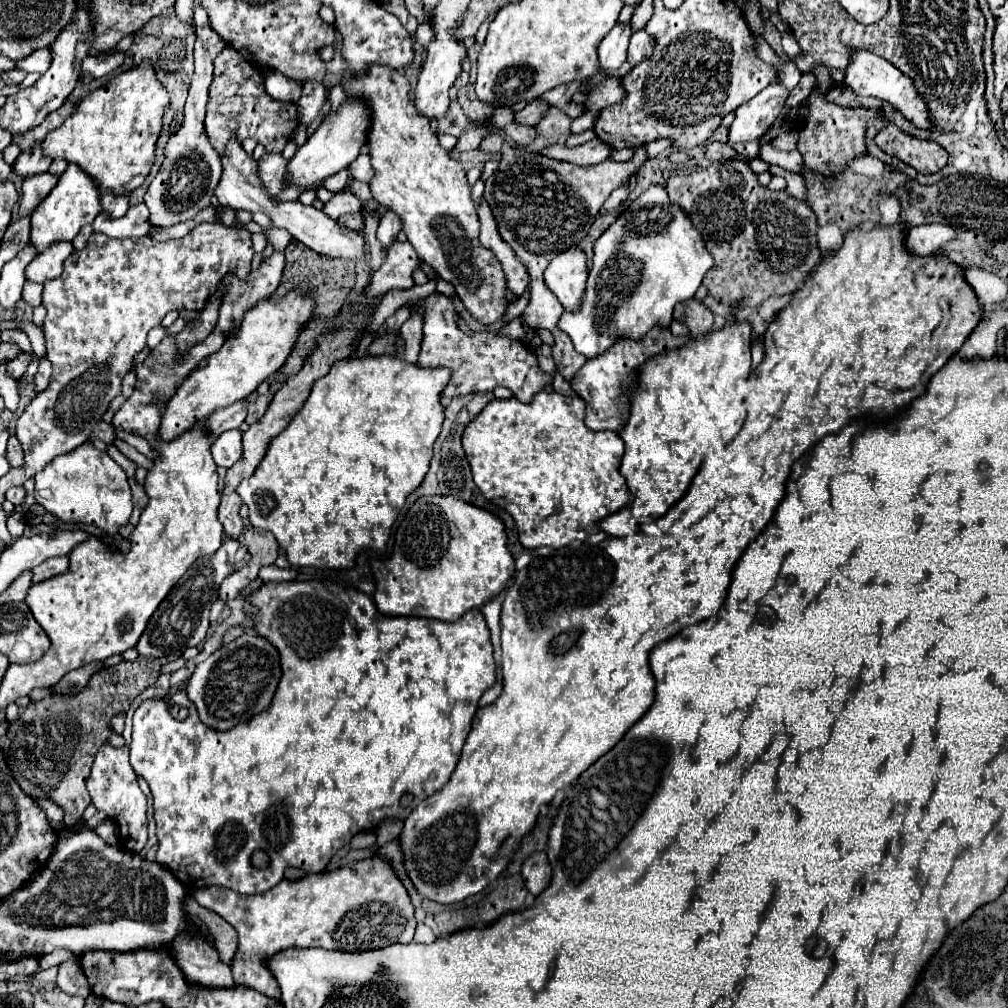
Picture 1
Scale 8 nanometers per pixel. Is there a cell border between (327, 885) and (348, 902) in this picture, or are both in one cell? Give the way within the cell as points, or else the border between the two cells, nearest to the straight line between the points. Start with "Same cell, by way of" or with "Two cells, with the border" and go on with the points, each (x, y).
Same cell, by way of (337, 892)

